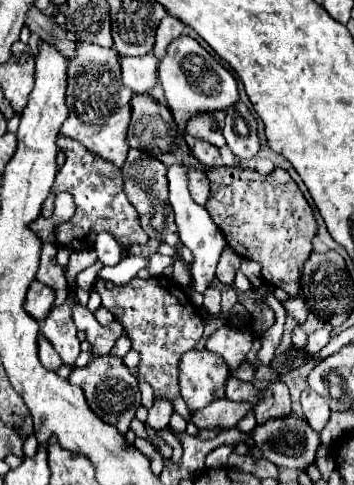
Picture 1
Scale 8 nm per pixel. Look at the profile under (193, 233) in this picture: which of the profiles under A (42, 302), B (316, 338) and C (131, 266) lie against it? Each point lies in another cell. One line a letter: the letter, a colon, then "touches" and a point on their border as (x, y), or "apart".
A: apart
B: apart
C: apart

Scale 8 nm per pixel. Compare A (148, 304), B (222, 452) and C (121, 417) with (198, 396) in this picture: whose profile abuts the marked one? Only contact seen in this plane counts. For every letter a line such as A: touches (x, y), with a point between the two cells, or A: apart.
A: touches (178, 369)
B: apart
C: apart

